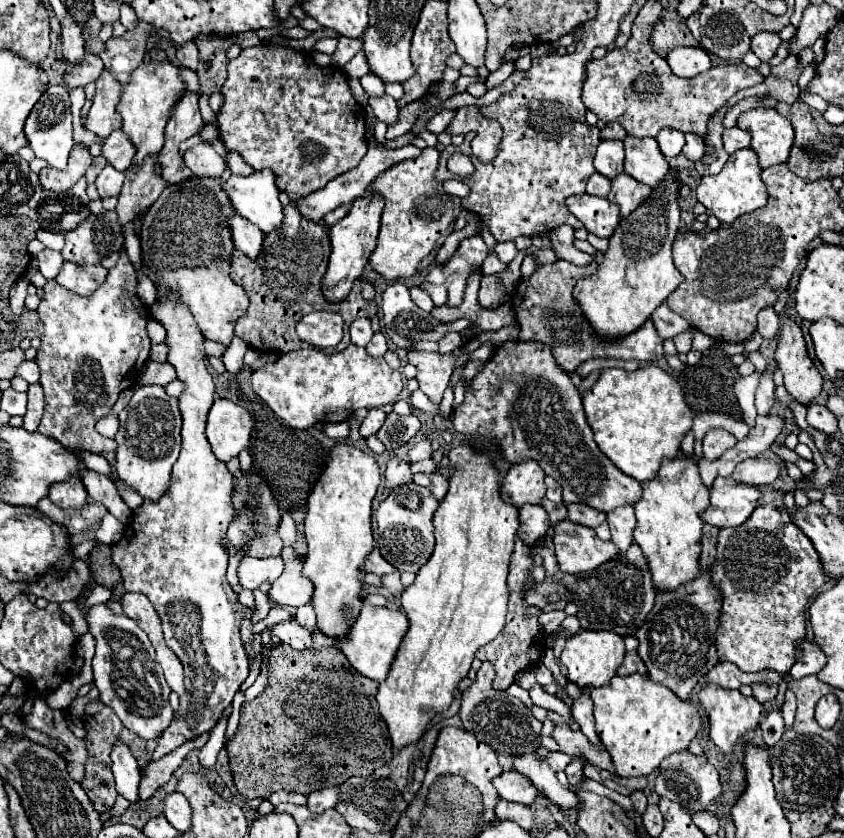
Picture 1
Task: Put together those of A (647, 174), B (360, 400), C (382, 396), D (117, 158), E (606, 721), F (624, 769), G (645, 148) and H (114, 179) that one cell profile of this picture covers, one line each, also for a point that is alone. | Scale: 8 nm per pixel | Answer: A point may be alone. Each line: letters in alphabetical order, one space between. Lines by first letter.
A G
B C
D
E F
H

